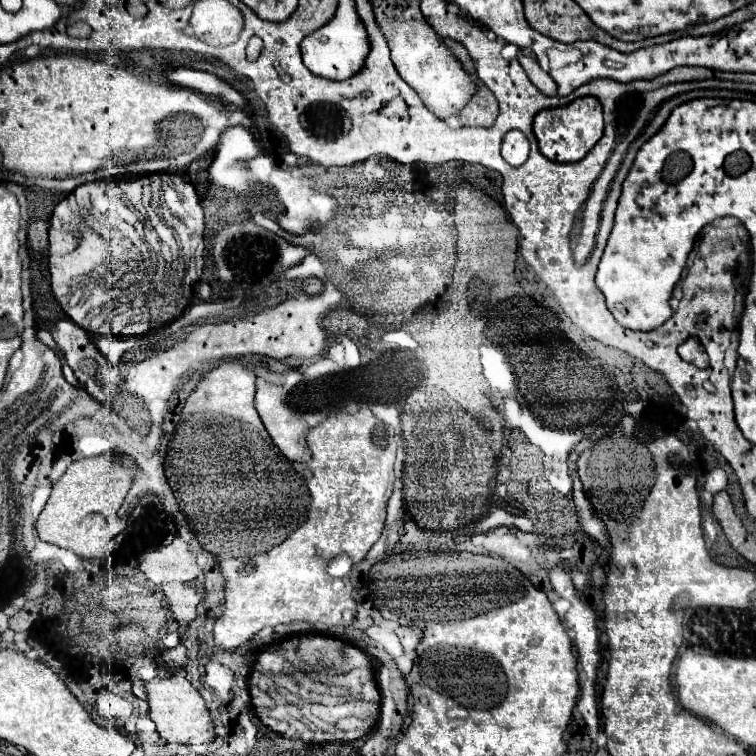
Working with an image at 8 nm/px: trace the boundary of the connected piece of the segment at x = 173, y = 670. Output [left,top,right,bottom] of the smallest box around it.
[146,647,216,745]

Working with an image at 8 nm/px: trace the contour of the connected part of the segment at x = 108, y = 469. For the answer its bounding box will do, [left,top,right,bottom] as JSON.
[36,451,136,557]

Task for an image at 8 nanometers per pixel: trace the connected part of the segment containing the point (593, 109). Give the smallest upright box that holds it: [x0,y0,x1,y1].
[534,97,604,163]

